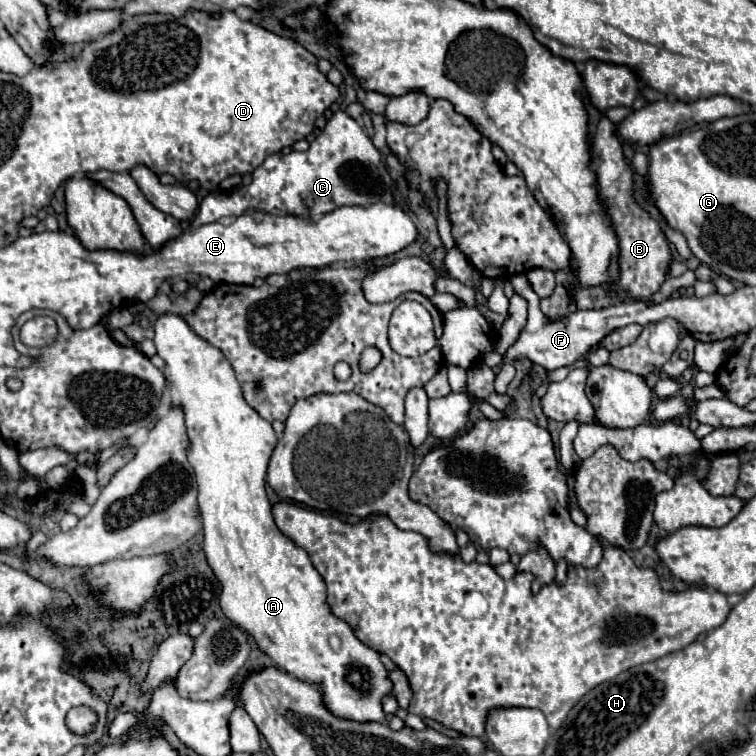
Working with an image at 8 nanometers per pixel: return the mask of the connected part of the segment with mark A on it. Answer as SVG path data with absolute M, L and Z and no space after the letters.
M173 312L161 314L153 324L153 332L157 354L165 360L163 374L167 380L169 402L171 406L181 408L185 416L189 438L187 460L199 486L197 504L205 530L203 550L211 570L223 586L221 610L231 622L247 630L279 668L299 680L319 686L323 700L333 714L339 714L341 718L355 718L357 722L385 722L381 698L391 692L391 682L379 660L379 652L363 646L363 642L351 634L351 628L327 610L327 602L323 598L323 578L319 578L319 572L311 566L307 552L299 550L285 534L281 534L273 520L271 502L265 492L267 464L277 444L271 424L259 418L259 414L245 402L233 366L223 352L199 338L181 316Z

